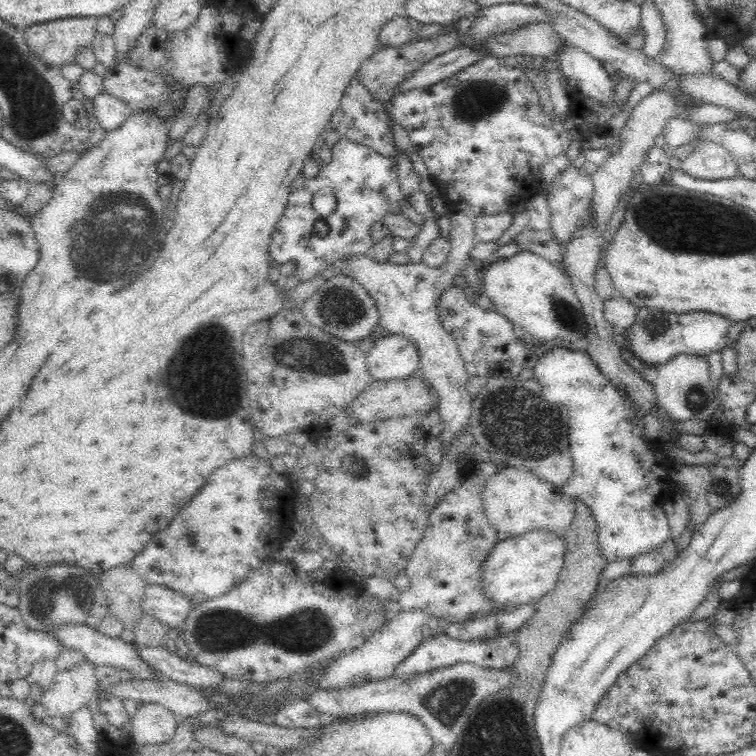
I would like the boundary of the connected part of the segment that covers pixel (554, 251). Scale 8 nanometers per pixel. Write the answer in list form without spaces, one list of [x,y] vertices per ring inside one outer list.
[[[526,226],[514,241],[517,241],[522,251],[540,255],[550,264],[561,269],[559,265],[562,264],[564,247],[555,239],[550,230],[540,232]]]

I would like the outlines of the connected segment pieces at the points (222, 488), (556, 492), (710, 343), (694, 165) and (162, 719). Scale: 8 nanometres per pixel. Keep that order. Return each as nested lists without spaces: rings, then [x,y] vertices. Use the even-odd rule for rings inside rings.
[[[252,453],[248,458],[242,460],[232,460],[228,462],[224,468],[218,468],[216,472],[212,472],[212,476],[208,478],[208,482],[204,484],[204,488],[200,488],[200,492],[196,496],[192,496],[188,508],[180,508],[180,512],[174,516],[174,520],[168,524],[168,528],[164,528],[162,532],[156,534],[156,540],[150,540],[146,544],[146,548],[132,560],[132,567],[148,585],[162,585],[176,592],[181,592],[186,598],[189,598],[194,604],[199,604],[205,600],[212,600],[216,597],[222,596],[235,587],[239,582],[242,582],[246,575],[252,573],[263,563],[265,563],[270,556],[273,556],[277,550],[284,545],[283,542],[289,538],[292,526],[294,524],[293,517],[293,501],[297,497],[297,487],[290,478],[281,475],[278,471],[274,470],[270,463],[263,461]]]
[[[501,466],[481,491],[484,512],[494,528],[515,537],[531,530],[552,531],[564,540],[575,515],[575,501],[562,492],[561,486],[543,481],[521,467]]]
[[[639,308],[635,322],[627,329],[628,339],[625,345],[634,357],[652,368],[668,363],[668,360],[674,359],[678,354],[708,357],[731,344],[732,340],[727,335],[733,322],[738,323],[705,311],[674,314],[664,313],[658,308]]]
[[[698,139],[688,156],[680,162],[679,168],[686,174],[702,179],[738,177],[739,168],[733,155],[713,140]]]
[[[139,703],[133,716],[132,743],[155,745],[166,742],[179,725],[176,715],[156,703]]]

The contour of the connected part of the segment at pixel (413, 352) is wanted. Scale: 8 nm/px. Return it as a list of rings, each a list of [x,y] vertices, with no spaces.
[[[389,334],[366,347],[368,373],[374,381],[408,378],[419,368],[420,356],[414,340]]]

